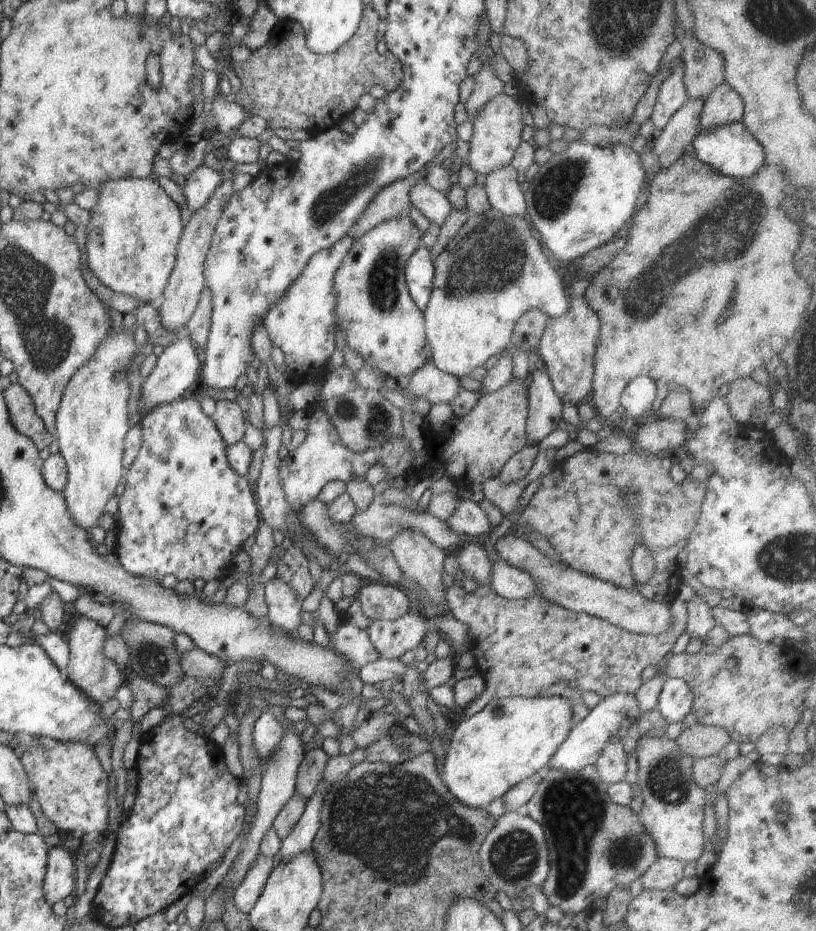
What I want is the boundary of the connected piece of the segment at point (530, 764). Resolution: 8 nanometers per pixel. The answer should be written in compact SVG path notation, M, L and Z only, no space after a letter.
M560 695L510 697L488 703L480 712L456 722L440 776L466 806L485 807L519 782L542 773L573 729L572 702Z

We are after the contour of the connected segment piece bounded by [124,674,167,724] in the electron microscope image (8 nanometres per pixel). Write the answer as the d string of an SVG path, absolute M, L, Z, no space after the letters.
M129 674L124 680L124 685L132 692L133 703L130 709L130 718L135 724L142 720L143 715L150 709L164 706L167 701L166 689L143 679L140 676Z

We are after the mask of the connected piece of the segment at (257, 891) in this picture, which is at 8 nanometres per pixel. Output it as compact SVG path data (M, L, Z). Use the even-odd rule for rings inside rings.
M262 853L256 857L252 866L248 869L245 879L241 880L233 894L235 905L240 912L248 915L252 908L254 908L272 868L274 868L273 858L267 858Z

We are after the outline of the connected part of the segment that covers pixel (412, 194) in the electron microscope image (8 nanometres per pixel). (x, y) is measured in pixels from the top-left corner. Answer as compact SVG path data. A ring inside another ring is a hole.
M425 180L418 182L409 190L409 199L426 215L426 218L429 218L431 223L437 224L440 228L445 224L452 208L447 195L428 186Z

